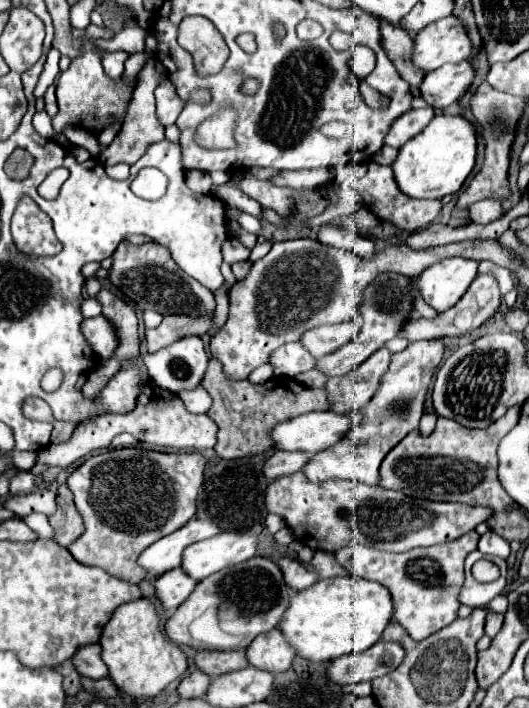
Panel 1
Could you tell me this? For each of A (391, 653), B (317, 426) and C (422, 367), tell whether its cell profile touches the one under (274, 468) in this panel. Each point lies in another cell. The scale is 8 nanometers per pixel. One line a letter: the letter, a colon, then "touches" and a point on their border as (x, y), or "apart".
A: apart
B: touches (292, 451)
C: touches (305, 462)

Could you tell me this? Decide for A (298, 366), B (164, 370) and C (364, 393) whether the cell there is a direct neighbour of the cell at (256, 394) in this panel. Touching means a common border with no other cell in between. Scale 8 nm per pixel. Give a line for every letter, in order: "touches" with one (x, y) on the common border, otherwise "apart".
A: touches (284, 376)
B: touches (205, 372)
C: touches (326, 397)

